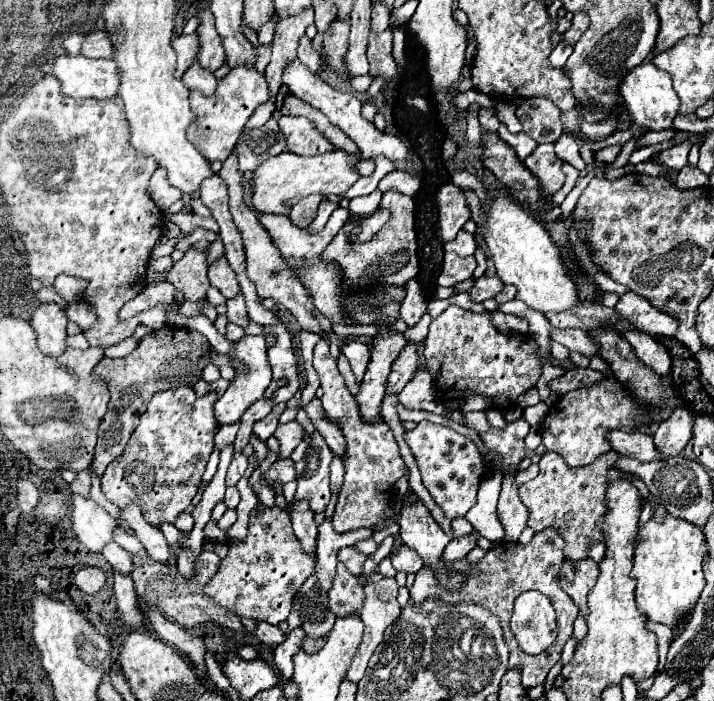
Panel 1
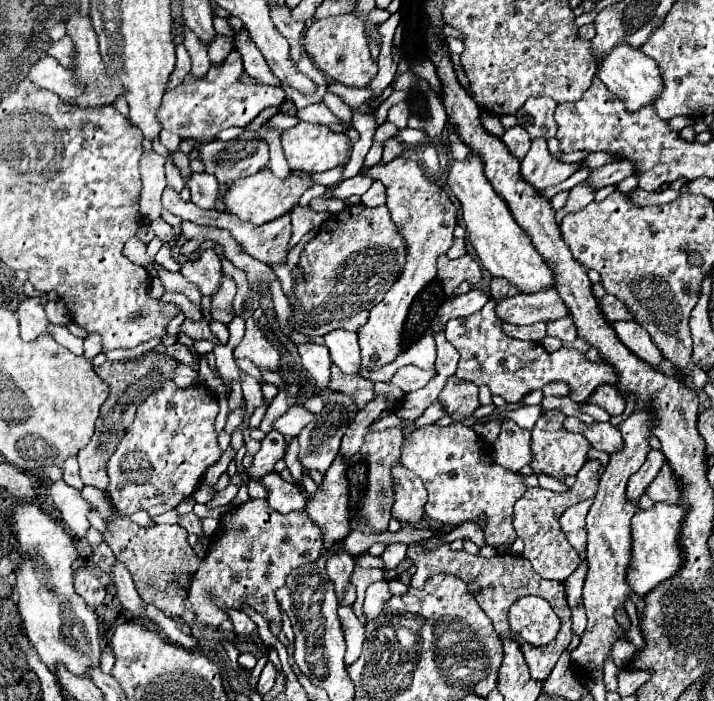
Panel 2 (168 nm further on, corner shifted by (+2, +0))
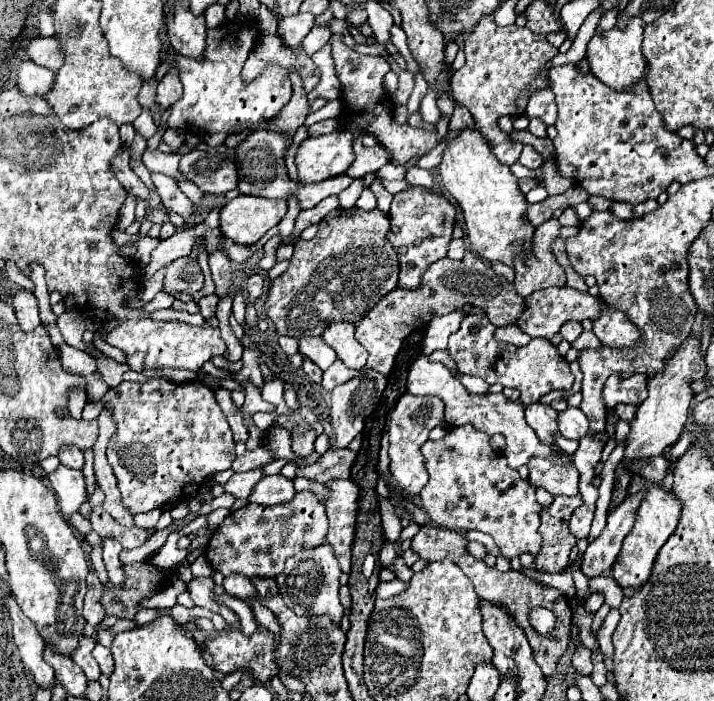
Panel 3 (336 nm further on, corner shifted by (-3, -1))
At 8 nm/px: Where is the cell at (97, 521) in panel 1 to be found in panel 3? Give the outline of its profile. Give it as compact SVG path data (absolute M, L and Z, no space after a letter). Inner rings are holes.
M61 464L53 474L49 474L49 482L55 490L55 496L59 500L59 506L65 518L71 518L87 502L83 472L71 470Z

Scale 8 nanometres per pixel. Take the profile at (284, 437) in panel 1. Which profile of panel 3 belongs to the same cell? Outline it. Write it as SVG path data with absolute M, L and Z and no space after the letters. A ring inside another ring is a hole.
M255 468L243 474L233 474L231 480L225 484L225 492L233 494L235 498L249 498L251 488L263 478L263 468Z

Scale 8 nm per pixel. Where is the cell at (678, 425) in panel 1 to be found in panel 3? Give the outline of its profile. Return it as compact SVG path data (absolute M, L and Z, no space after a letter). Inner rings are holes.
M639 490L637 494L629 494L619 508L611 510L607 516L607 526L601 532L601 536L589 544L589 548L583 554L581 572L587 578L595 576L607 576L611 572L611 566L621 550L623 538L631 532L635 524L635 514L641 504L641 498L647 490Z

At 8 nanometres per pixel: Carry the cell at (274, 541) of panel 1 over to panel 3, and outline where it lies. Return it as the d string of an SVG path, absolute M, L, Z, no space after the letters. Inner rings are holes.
M299 492L287 504L247 504L239 510L233 510L213 532L205 548L205 556L211 562L213 570L221 572L223 576L243 574L247 578L277 578L283 572L287 558L295 556L301 550L321 546L325 542L325 536L325 506L311 492Z

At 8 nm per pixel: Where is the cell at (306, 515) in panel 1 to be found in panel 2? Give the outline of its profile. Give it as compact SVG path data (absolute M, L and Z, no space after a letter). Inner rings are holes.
M276 471L266 473L260 483L268 491L268 503L278 513L290 513L290 511L302 511L306 507L306 497L298 491L296 485L284 481Z

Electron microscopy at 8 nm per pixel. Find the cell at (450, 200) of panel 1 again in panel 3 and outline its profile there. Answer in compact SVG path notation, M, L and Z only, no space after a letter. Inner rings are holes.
M409 186L409 190L403 190L393 196L389 218L391 218L391 230L387 234L387 240L395 246L399 254L399 286L407 290L421 288L421 276L427 272L427 268L437 262L439 258L447 256L447 244L453 238L453 226L455 226L455 206L441 194L435 194L427 188Z

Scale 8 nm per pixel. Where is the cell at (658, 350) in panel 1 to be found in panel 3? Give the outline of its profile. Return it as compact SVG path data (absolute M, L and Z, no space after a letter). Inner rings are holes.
M607 308L595 322L593 334L609 348L631 348L639 342L639 328L615 308Z

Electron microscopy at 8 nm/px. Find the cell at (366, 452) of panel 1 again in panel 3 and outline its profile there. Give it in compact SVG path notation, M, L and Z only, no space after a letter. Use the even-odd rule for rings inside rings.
M315 336L301 338L299 340L299 350L305 358L315 362L321 370L327 370L337 360L335 352L331 352L331 348L327 348L327 342L323 342L321 338L315 338Z

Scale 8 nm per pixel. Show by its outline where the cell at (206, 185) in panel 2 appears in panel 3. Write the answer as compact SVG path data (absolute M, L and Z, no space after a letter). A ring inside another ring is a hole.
M145 150L145 154L143 154L143 164L149 168L149 172L163 172L163 174L173 176L173 178L185 178L179 172L179 160L181 160L179 152L165 154L159 150L153 150L153 152Z

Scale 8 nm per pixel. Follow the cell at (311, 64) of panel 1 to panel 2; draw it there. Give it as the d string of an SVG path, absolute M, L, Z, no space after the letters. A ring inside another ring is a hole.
M268 3L268 7L270 7L270 17L274 21L274 27L290 43L290 59L298 61L300 59L298 37L300 37L300 31L304 29L304 23L302 21L294 21L292 15L290 15L290 11L286 7L278 5L278 3Z

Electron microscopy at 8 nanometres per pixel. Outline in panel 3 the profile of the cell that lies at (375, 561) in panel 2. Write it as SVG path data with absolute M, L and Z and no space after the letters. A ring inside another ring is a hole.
M397 556L397 558L395 558L395 564L391 564L391 570L393 570L393 572L395 572L395 576L397 576L399 580L403 580L403 582L410 582L411 576L413 576L411 568L403 562L403 558L401 558L401 556Z

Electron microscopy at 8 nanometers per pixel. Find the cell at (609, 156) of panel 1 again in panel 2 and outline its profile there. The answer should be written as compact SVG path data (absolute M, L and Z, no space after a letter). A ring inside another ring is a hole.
M540 137L532 139L530 151L520 163L520 175L524 175L524 181L530 183L534 189L558 185L568 179L574 171L578 171L578 163L566 165L556 161L546 147L546 139Z

